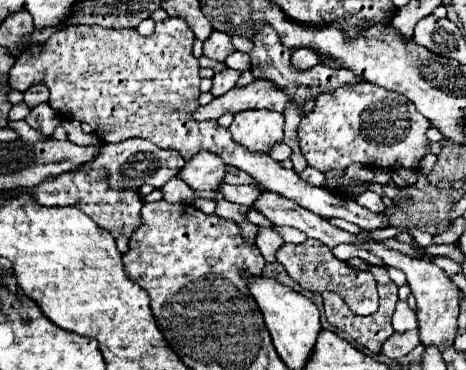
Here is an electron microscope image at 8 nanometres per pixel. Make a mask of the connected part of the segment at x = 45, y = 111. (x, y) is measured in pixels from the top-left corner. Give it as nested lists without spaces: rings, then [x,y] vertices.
[[[43,103],[43,105],[33,107],[31,113],[29,113],[29,117],[27,117],[25,121],[27,121],[27,125],[31,125],[35,131],[41,131],[41,135],[43,135],[45,139],[51,139],[55,127],[61,123],[61,117],[59,117],[59,113],[55,113],[49,105]]]

